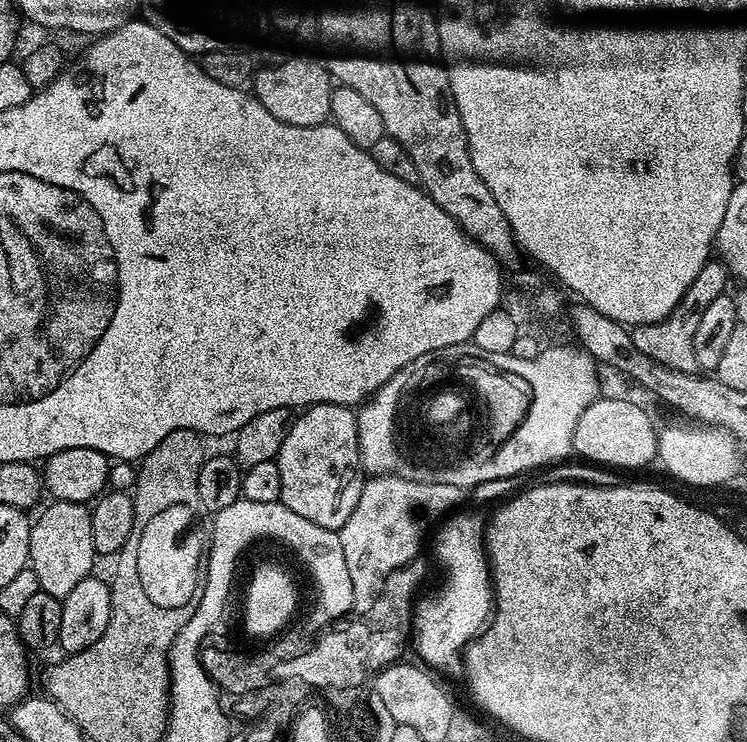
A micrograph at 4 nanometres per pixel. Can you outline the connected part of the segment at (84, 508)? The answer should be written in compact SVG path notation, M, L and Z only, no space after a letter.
M52 500L49 508L37 520L31 521L30 554L28 562L38 574L40 591L51 596L64 597L88 576L93 575L92 568L98 563L94 550L94 538L90 534L92 510L88 504Z

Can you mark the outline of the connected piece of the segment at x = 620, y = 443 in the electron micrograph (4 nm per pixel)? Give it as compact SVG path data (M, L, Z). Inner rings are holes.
M605 395L598 398L578 418L578 426L574 426L574 438L572 439L572 451L578 457L585 456L596 464L609 464L612 468L644 468L651 460L658 456L658 428L652 425L648 412L639 408L632 400L619 400L616 396Z

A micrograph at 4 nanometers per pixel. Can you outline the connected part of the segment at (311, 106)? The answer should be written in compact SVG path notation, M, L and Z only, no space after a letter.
M289 58L275 63L272 67L274 68L264 68L261 72L259 69L255 73L254 95L258 102L262 102L262 106L266 106L266 110L270 110L270 114L274 114L274 118L278 118L290 126L318 126L329 123L330 98L332 97L334 81L323 63L315 64L312 60Z

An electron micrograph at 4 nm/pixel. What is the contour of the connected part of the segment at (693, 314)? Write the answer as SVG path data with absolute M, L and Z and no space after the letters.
M709 259L708 263L702 266L698 278L694 278L692 285L686 290L686 294L682 294L678 306L670 310L665 320L650 324L637 324L631 329L634 346L638 346L642 354L656 360L657 364L689 374L695 373L697 366L694 358L694 330L698 330L706 306L710 306L714 298L725 295L724 283L727 280L730 280L729 269L719 259Z

